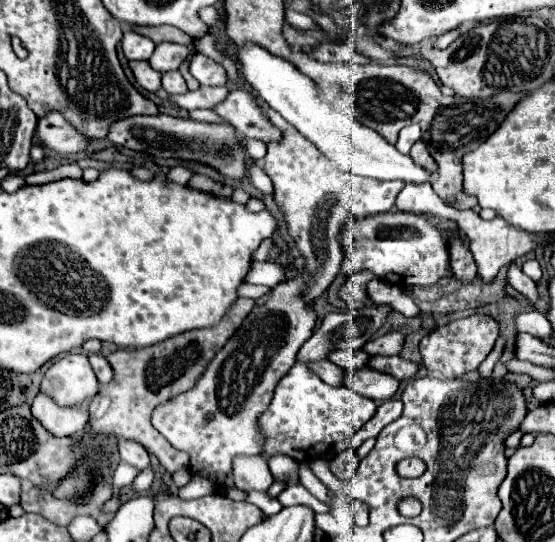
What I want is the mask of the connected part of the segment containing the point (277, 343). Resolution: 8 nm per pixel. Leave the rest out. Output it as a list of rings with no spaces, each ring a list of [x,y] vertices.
[[[256,98],[256,104],[262,108],[266,118],[272,126],[276,126],[282,132],[282,138],[268,144],[268,154],[264,158],[264,172],[270,176],[274,184],[274,198],[280,210],[286,216],[290,234],[294,236],[298,248],[302,250],[302,256],[306,258],[306,268],[294,278],[284,284],[278,284],[268,298],[266,304],[254,306],[254,310],[248,314],[244,324],[238,328],[238,332],[226,342],[226,346],[212,358],[202,378],[196,382],[196,386],[170,402],[156,408],[152,414],[154,428],[176,448],[190,456],[190,472],[200,474],[204,478],[210,478],[210,482],[222,486],[226,476],[232,474],[232,460],[236,456],[252,456],[260,452],[258,444],[258,426],[256,418],[260,412],[264,412],[272,400],[274,388],[278,380],[292,368],[296,352],[300,346],[312,336],[312,328],[316,324],[316,314],[308,306],[314,298],[318,298],[330,282],[340,272],[340,264],[344,260],[344,250],[340,250],[340,228],[348,224],[350,218],[368,218],[380,212],[388,212],[394,208],[396,196],[404,188],[402,180],[376,180],[376,178],[362,178],[356,174],[348,174],[338,170],[310,140],[304,140],[292,124],[288,124],[280,114],[270,110],[264,100]]]

